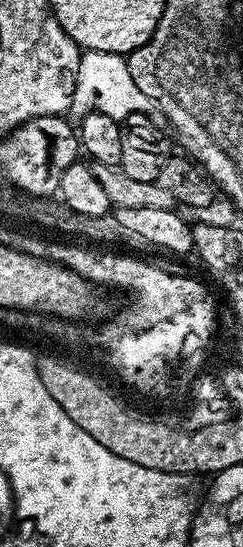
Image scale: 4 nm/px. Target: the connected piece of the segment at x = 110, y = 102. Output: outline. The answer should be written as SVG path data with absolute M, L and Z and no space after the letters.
M85 51L81 55L70 112L76 118L91 112L101 112L121 122L127 121L127 116L132 116L138 112L148 116L148 122L156 131L166 132L166 130L171 129L169 119L154 102L154 98L146 98L146 94L142 94L142 90L138 90L134 78L130 78L128 61L119 52Z

